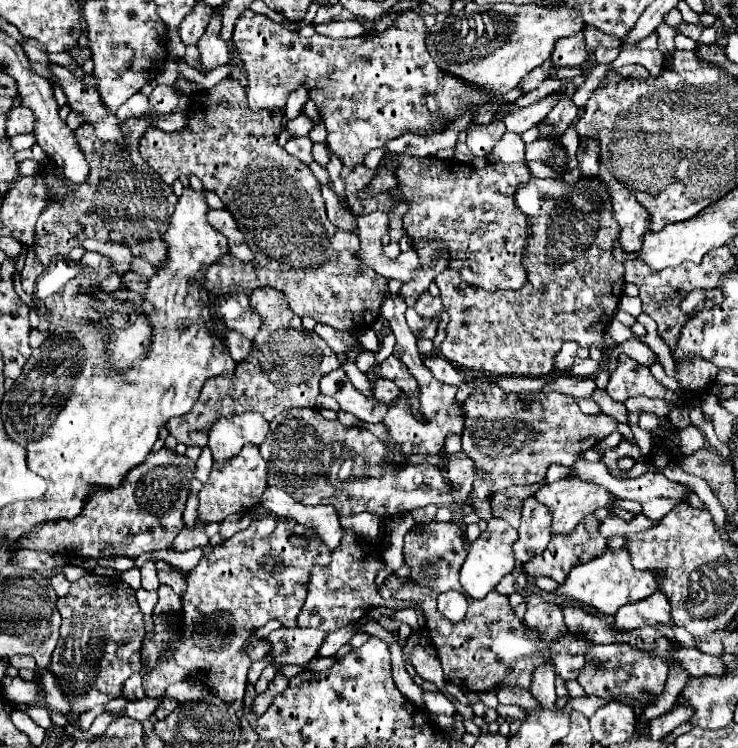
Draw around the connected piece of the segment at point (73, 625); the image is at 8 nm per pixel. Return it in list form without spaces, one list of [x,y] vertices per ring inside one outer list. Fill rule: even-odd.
[[[86,573],[74,581],[70,593],[58,599],[58,609],[64,621],[60,627],[58,645],[52,653],[50,671],[58,679],[58,685],[68,699],[70,715],[76,719],[94,705],[120,697],[122,683],[132,673],[140,673],[144,615],[130,585],[96,573]]]

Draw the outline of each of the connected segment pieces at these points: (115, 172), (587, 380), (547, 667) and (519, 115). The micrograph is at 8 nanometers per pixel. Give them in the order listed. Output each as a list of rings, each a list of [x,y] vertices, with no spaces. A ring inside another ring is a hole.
[[[130,119],[122,123],[122,131],[128,139],[128,151],[120,151],[120,147],[102,143],[92,125],[84,123],[76,129],[76,137],[80,141],[80,149],[90,163],[90,179],[84,185],[68,183],[74,189],[74,201],[66,199],[64,203],[50,205],[36,223],[36,241],[34,255],[46,267],[52,257],[68,255],[74,247],[82,245],[84,239],[112,241],[130,247],[134,257],[146,259],[150,265],[160,267],[164,263],[166,245],[162,241],[160,231],[166,229],[170,221],[170,209],[176,207],[178,197],[172,187],[166,185],[156,173],[148,167],[138,151],[140,135],[150,127],[146,119]]]
[[[560,375],[556,377],[554,383],[546,385],[542,391],[562,391],[562,393],[570,393],[576,399],[590,399],[592,393],[596,391],[596,383],[594,377],[568,377],[568,375]]]
[[[544,663],[544,665],[536,667],[530,693],[532,693],[532,697],[534,697],[544,709],[556,709],[554,665],[552,665],[552,663]]]
[[[548,95],[536,103],[532,103],[530,107],[524,107],[524,109],[516,109],[512,113],[508,113],[504,117],[504,123],[506,123],[506,129],[516,133],[516,135],[522,135],[524,131],[528,131],[530,127],[538,125],[552,109],[554,105],[560,101],[558,95]]]

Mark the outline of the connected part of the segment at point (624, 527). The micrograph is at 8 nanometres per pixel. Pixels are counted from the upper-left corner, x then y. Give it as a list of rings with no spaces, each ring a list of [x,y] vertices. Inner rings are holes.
[[[606,517],[604,523],[600,525],[600,533],[604,537],[612,537],[612,535],[628,535],[630,531],[630,523],[622,521],[618,517]]]

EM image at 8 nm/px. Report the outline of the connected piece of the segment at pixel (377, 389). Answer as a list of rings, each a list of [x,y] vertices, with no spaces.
[[[378,377],[378,379],[372,381],[372,389],[374,389],[376,399],[382,399],[386,403],[392,403],[400,395],[398,385],[392,383],[392,381],[388,381],[388,379],[382,379],[382,377]]]

